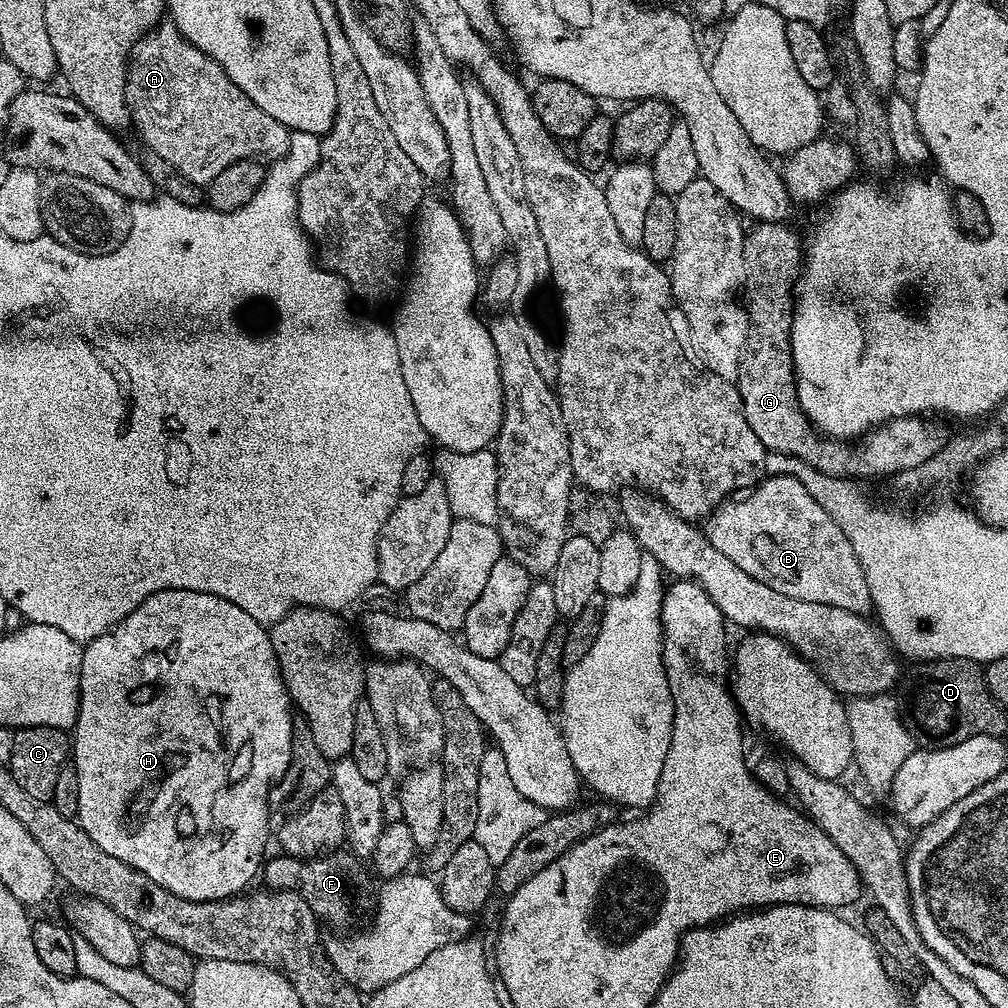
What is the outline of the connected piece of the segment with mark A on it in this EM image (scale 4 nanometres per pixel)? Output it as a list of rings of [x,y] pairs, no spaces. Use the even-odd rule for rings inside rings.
[[[161,22],[155,29],[140,37],[132,49],[128,66],[128,106],[130,120],[140,131],[140,136],[149,144],[151,155],[160,156],[170,166],[174,166],[180,175],[193,184],[207,186],[226,166],[236,164],[239,160],[251,160],[259,157],[260,151],[267,144],[287,145],[290,129],[282,126],[282,122],[274,122],[266,110],[258,110],[234,82],[198,46],[185,40],[176,25],[171,22]]]

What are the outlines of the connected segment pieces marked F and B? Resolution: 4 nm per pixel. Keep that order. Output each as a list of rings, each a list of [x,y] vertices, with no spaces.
[[[336,850],[323,858],[309,860],[299,856],[279,855],[273,860],[271,857],[263,865],[262,880],[264,876],[265,882],[268,883],[265,885],[272,890],[297,892],[299,896],[306,898],[306,902],[325,925],[333,924],[336,928],[346,927],[352,920],[356,900],[371,901],[373,899],[372,880],[368,877],[367,870],[360,865],[363,863],[351,851]]]
[[[768,476],[755,488],[739,498],[729,498],[703,521],[702,531],[721,554],[726,554],[738,570],[746,570],[750,578],[758,578],[758,582],[766,582],[770,590],[778,590],[778,594],[786,594],[786,598],[798,598],[802,602],[822,602],[826,606],[838,606],[842,610],[850,610],[861,614],[873,611],[870,590],[866,586],[866,578],[862,574],[862,566],[854,554],[854,546],[850,538],[836,525],[834,518],[810,498],[810,490],[798,482],[793,476]]]

